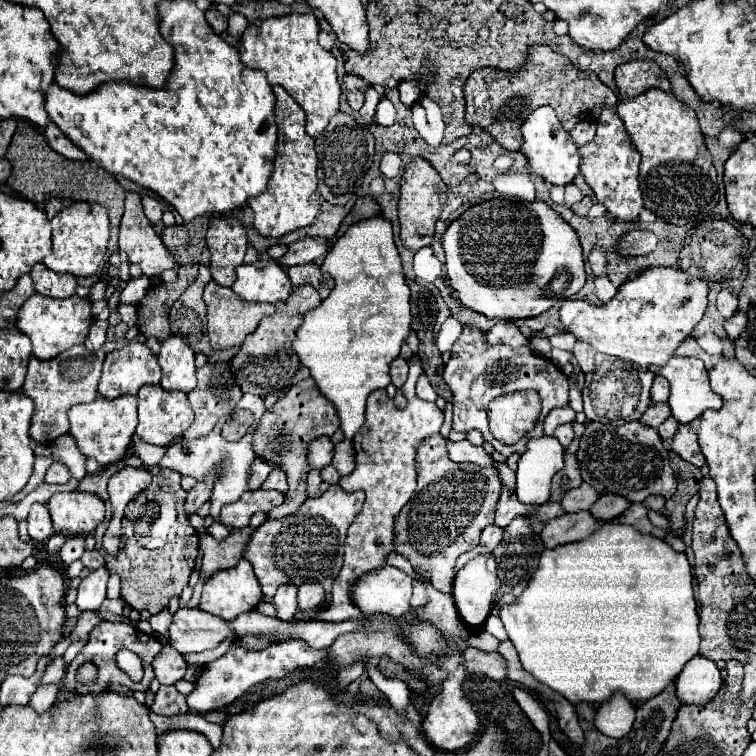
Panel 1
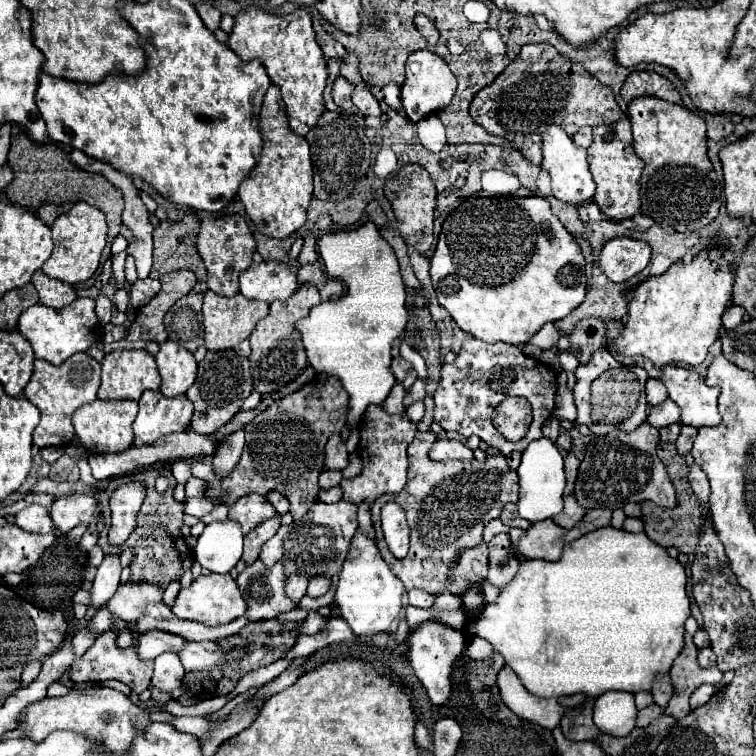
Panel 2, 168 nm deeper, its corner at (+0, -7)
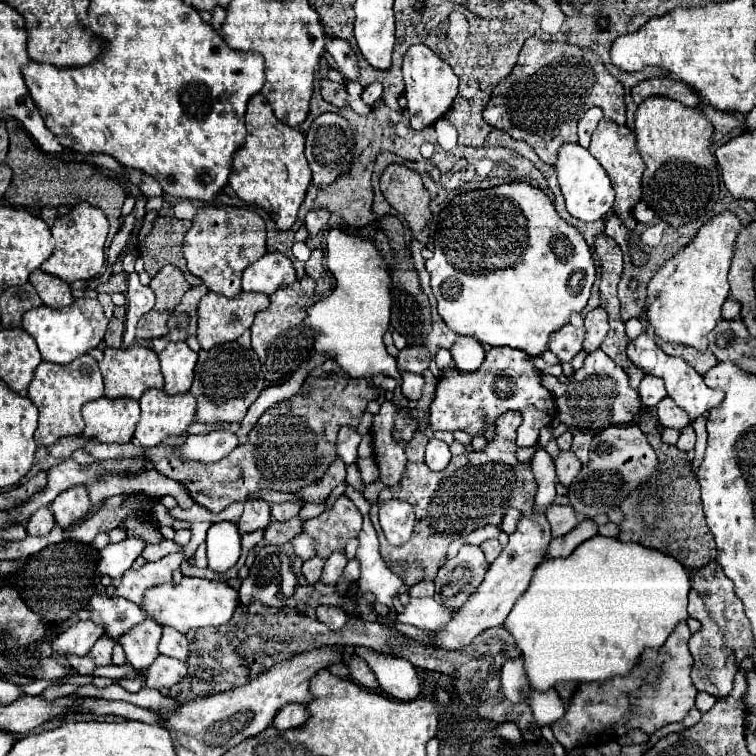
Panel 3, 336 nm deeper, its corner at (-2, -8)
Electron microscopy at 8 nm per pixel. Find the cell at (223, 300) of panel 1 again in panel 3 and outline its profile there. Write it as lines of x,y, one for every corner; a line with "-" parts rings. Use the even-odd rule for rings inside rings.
212,291
206,293
202,297
202,301
198,303
198,333
196,333
196,339
198,339
200,347
210,349
218,343
236,341
244,331
250,329
250,325
254,321
254,315
260,309
266,309
268,305
270,305
270,301
268,301
268,295
264,295
264,293
246,293
246,291
242,291
234,299
228,299
224,295
218,295
218,293
212,293

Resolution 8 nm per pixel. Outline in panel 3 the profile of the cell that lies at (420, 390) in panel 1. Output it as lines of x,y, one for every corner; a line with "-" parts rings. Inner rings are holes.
402,373
402,395
410,401
418,401
420,399
420,391
422,391
424,379
422,375
414,375
414,373

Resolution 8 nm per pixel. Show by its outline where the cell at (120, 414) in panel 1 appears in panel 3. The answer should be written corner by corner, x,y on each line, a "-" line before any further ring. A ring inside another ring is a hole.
100,397
86,403
82,415
86,421
84,437
100,443
130,443
140,419
140,405
136,399

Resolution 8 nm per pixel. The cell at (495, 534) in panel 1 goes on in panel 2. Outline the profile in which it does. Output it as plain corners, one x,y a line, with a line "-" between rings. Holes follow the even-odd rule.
480,544
472,548
472,552
464,552
460,556
460,564
456,564
456,572
452,572
450,592
460,596
472,584
478,584
486,578
488,572
488,544

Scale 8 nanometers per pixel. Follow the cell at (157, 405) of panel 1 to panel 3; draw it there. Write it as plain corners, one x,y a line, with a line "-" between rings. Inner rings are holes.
150,389
140,399
142,417
136,425
134,439
142,447
154,447
170,435
186,433
196,415
196,399
192,393
168,395
162,389

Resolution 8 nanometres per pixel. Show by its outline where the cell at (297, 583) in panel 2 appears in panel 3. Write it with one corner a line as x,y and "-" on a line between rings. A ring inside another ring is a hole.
310,557
308,561
304,561
304,565
302,565
302,573
304,573
304,577
306,577
306,581
308,581
310,585
316,583
316,581
320,579
324,563
326,563
326,559
322,559
322,557

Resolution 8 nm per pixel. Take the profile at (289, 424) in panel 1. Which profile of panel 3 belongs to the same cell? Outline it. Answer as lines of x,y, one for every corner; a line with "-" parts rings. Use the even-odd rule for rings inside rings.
324,361
314,367
306,375
306,395
302,399
280,401
270,407
248,433
246,441
238,445
230,455
216,463
200,463
182,459
176,453
176,447
184,445
186,435
168,437
160,445
152,449
142,449
134,443
86,443
86,451
96,459
126,459
126,457
142,457
152,463
156,471
162,475
182,483
190,497
210,509
212,513
220,513
234,501
244,501
248,495
258,489
274,489
282,493
294,493
310,483
314,483
328,465
336,459
336,435
342,425
360,423
362,415
368,409
368,403
378,399
378,389
370,387
366,379
350,377
338,363

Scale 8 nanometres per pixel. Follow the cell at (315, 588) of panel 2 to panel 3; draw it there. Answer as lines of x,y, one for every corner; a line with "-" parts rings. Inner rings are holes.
334,551
332,557
326,559
326,565
324,565
324,571
322,571
322,581
326,585
336,585
336,581
342,575
346,563
348,563
346,551

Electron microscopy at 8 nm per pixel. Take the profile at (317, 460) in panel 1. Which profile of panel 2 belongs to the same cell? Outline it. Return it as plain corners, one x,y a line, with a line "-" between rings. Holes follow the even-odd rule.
336,434
328,440
326,444
326,454
324,454
324,468
326,470
342,470
348,464
348,450
342,438

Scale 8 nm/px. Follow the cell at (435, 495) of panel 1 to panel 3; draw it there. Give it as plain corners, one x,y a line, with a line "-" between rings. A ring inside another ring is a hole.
506,411
496,419
496,437
486,443
482,451
468,451
464,455
452,457
450,465
436,473
430,471
425,463
425,448
429,441
426,435
417,431
414,439
406,445
406,471
400,479
400,483
394,489
382,489
378,495
378,501
370,507
370,519
374,523
374,529
378,533
380,541
380,555
386,563
392,561
418,561
426,569
426,577
434,579
440,561
446,555
448,545
456,537
464,537
472,533
474,529
482,529
486,525
500,525
502,515
508,507
520,509
522,513
530,513
534,509
534,497
536,497
536,477
530,469
530,465
522,465
516,461
516,429
520,425
520,417
514,411
-
400,499
414,507
416,513
416,525
410,541
402,547
394,547
386,541
380,525
378,525
378,505
382,501

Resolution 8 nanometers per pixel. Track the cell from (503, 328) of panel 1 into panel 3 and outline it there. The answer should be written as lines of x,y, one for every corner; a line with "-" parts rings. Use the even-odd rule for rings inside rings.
576,314
568,325
564,325
554,337
550,339
550,351
562,361
570,363
576,353
582,351
582,341
584,341
584,317

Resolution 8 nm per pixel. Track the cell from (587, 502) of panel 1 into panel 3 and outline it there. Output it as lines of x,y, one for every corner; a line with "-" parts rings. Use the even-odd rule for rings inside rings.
554,505
546,509
546,519
552,527
554,537
562,537
578,525
578,515
574,513
574,509
570,509
570,505

